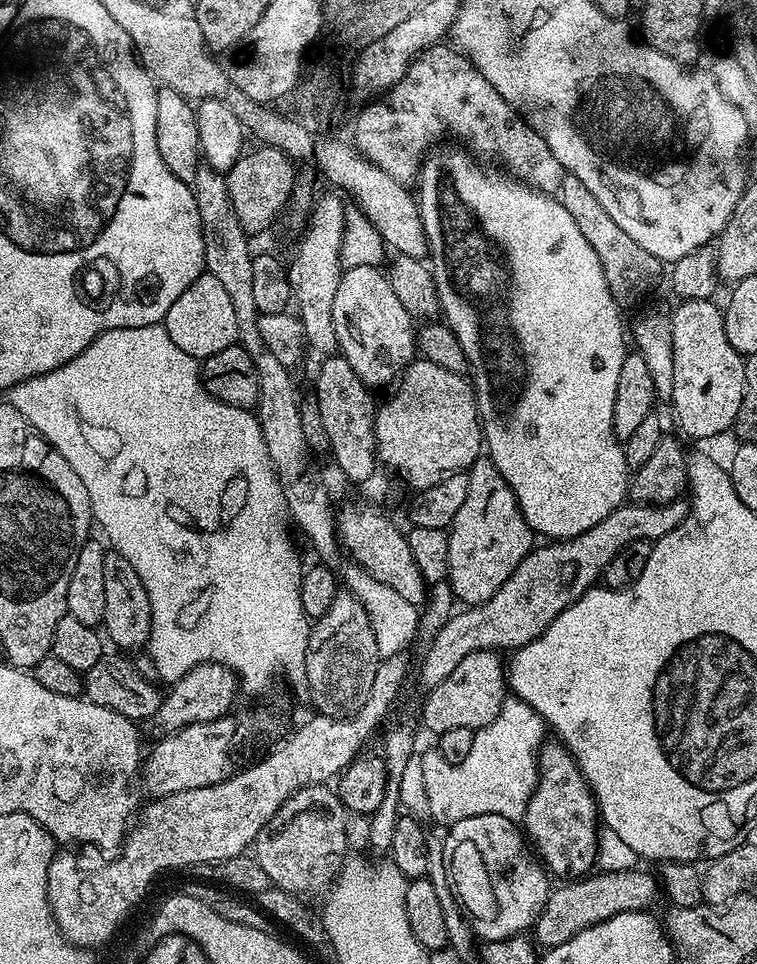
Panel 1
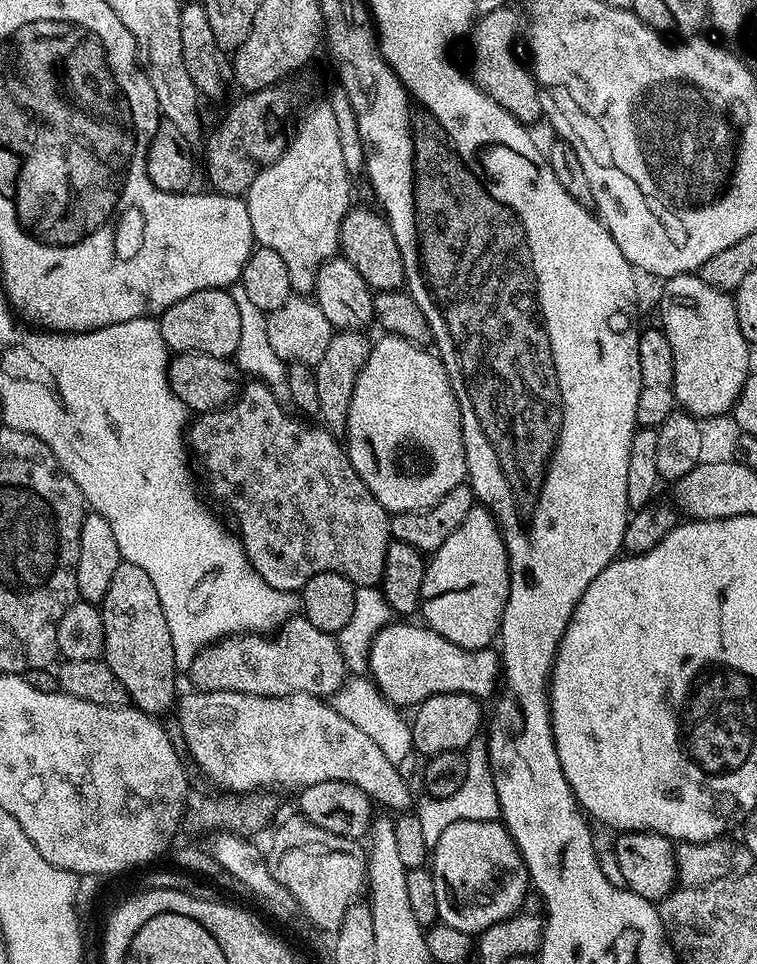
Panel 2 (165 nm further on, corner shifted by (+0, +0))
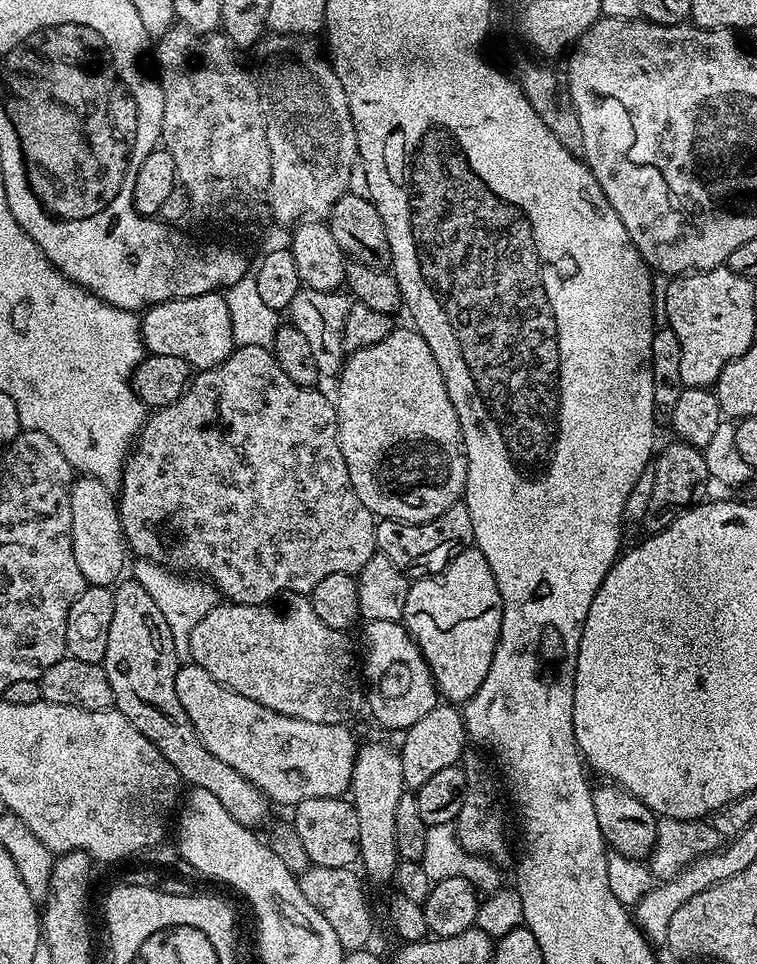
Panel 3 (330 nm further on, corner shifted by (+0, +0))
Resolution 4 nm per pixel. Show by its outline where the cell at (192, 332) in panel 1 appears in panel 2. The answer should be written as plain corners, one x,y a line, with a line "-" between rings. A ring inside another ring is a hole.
207,288
198,290
182,302
174,302
158,317
160,333
164,345
173,353
201,352
211,356
225,358
235,357
238,350
238,340
241,337
241,315
238,306
228,290
222,288

